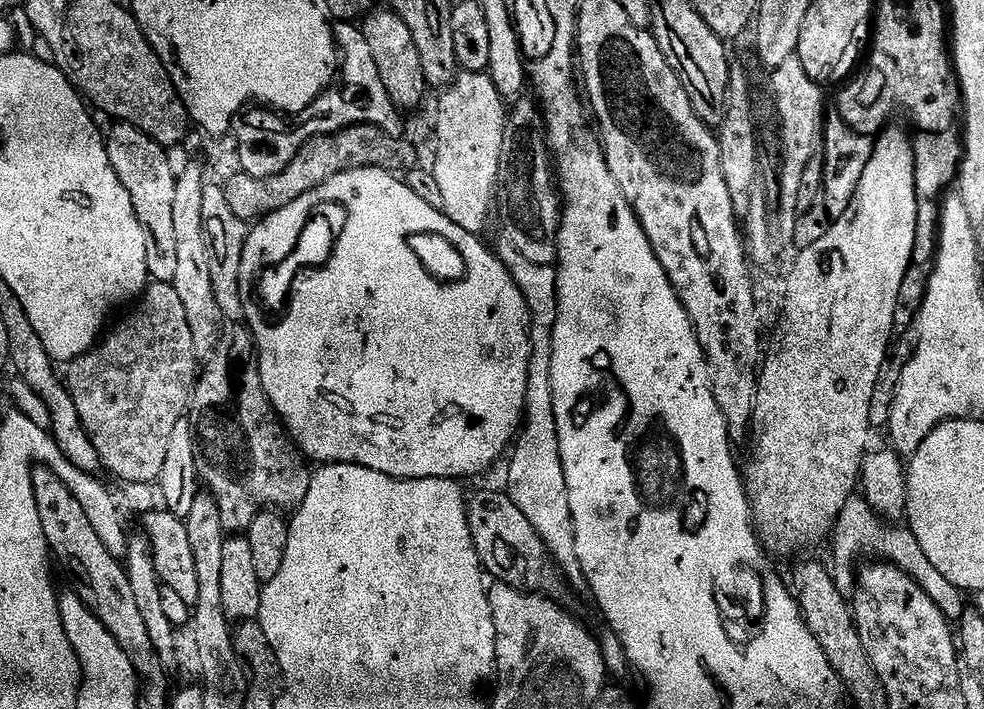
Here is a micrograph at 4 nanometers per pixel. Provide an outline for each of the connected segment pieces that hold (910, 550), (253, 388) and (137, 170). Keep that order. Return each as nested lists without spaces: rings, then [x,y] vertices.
[[[853,494],[846,502],[846,506],[842,506],[842,514],[838,514],[836,527],[832,529],[831,544],[832,560],[837,564],[837,568],[831,569],[831,574],[838,590],[845,598],[851,597],[857,587],[857,565],[865,558],[879,558],[881,561],[897,564],[903,572],[910,574],[910,578],[914,578],[914,582],[918,582],[918,586],[922,586],[922,590],[926,590],[926,594],[930,594],[934,606],[938,606],[938,610],[942,610],[942,614],[949,622],[958,622],[962,618],[966,607],[965,593],[955,588],[950,582],[946,582],[946,577],[938,570],[934,570],[934,566],[930,566],[930,558],[926,558],[922,546],[918,546],[918,538],[914,538],[911,528],[893,526],[891,523],[885,522],[868,505],[863,495]]]
[[[213,183],[204,189],[202,222],[208,234],[210,283],[214,286],[214,298],[218,298],[218,310],[222,310],[224,333],[215,354],[199,373],[186,416],[192,421],[192,433],[196,436],[200,479],[218,502],[224,531],[244,534],[261,510],[299,508],[310,490],[312,472],[309,461],[288,435],[288,429],[281,424],[268,400],[260,377],[256,341],[245,323],[240,271],[249,225],[230,210],[223,187]]]
[[[116,122],[111,126],[113,128],[107,129],[106,132],[110,166],[114,166],[114,174],[118,174],[122,186],[126,186],[126,194],[130,194],[130,202],[134,202],[134,214],[138,214],[142,234],[146,237],[148,275],[155,283],[172,284],[178,267],[174,239],[174,190],[177,169],[172,169],[166,149],[133,124]]]

